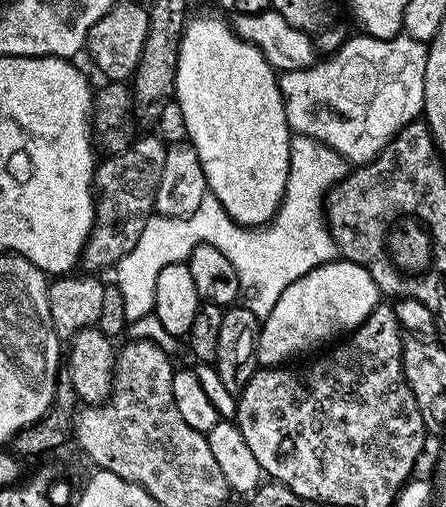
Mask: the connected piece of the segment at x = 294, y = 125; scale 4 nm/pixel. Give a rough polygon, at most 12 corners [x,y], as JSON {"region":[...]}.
{"region":[[347,37],[279,77],[286,123],[355,167],[424,110],[427,43]]}

